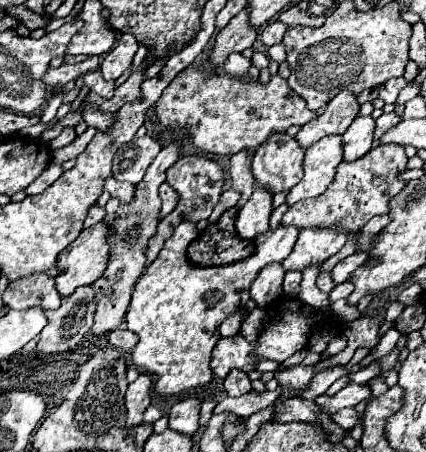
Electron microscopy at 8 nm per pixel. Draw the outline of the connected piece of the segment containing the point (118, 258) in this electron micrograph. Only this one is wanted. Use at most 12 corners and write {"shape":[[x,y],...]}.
{"shape":[[170,143],[136,185],[134,201],[110,199],[110,263],[92,287],[92,331],[124,321],[160,221],[158,187],[178,161]]}

